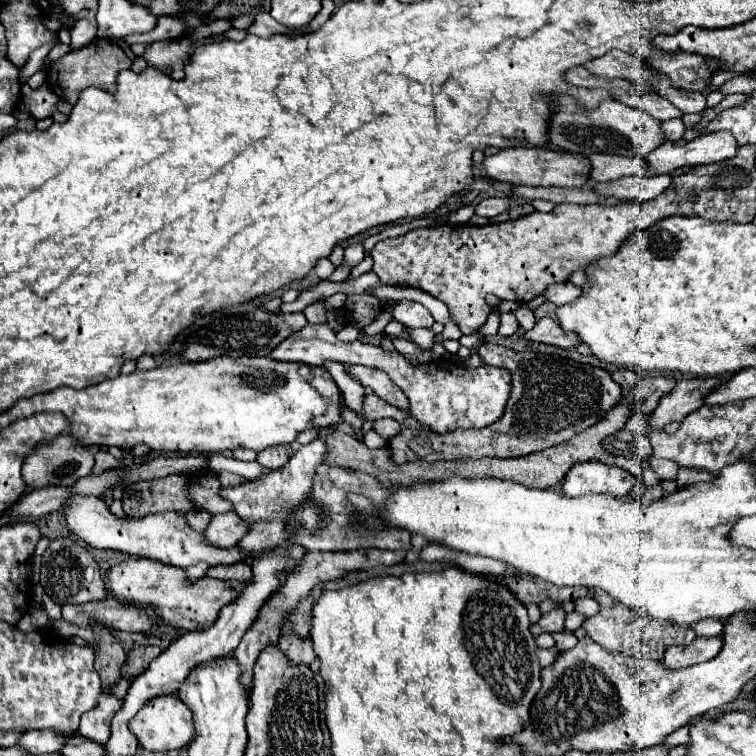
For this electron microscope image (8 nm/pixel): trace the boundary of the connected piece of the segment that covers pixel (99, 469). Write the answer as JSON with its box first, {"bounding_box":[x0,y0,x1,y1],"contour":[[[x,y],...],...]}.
{"bounding_box":[93,451,120,474],"contour":[[[98,451],[95,455],[95,465],[93,467],[93,474],[101,474],[102,472],[111,468],[118,467],[120,462],[115,459],[108,451]]]}

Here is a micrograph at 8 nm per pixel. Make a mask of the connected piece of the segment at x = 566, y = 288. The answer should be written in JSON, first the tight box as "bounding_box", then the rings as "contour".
{"bounding_box":[544,281,580,305],"contour":[[[570,281],[562,283],[562,285],[552,285],[544,291],[544,297],[556,305],[566,305],[566,303],[572,303],[580,297],[580,289],[574,287]]]}

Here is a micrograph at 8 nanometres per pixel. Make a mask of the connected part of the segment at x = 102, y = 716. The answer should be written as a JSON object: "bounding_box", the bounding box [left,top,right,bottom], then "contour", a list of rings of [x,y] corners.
{"bounding_box":[78,679,130,745],"contour":[[[120,679],[120,683],[112,689],[112,695],[104,695],[98,699],[96,709],[84,713],[78,733],[98,745],[104,745],[110,737],[110,721],[114,717],[114,713],[120,709],[122,701],[124,701],[124,693],[128,691],[130,681],[128,679]]]}

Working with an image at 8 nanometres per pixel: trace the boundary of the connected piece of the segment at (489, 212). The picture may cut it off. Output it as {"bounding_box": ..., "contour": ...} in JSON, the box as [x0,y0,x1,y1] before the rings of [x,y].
{"bounding_box":[476,197,516,217],"contour":[[[490,197],[490,199],[484,199],[476,205],[476,215],[482,215],[482,217],[496,217],[504,211],[508,211],[516,201],[512,197]]]}

